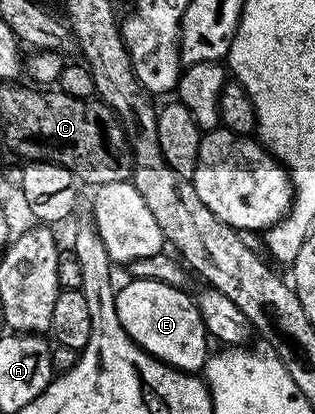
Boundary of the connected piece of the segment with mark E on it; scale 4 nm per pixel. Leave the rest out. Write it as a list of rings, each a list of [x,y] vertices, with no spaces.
[[[135,277],[131,283],[124,284],[122,288],[119,286],[116,292],[118,323],[127,331],[129,339],[177,371],[198,373],[205,368],[208,358],[206,326],[198,312],[195,296],[189,295],[189,290],[173,287],[164,281]]]

